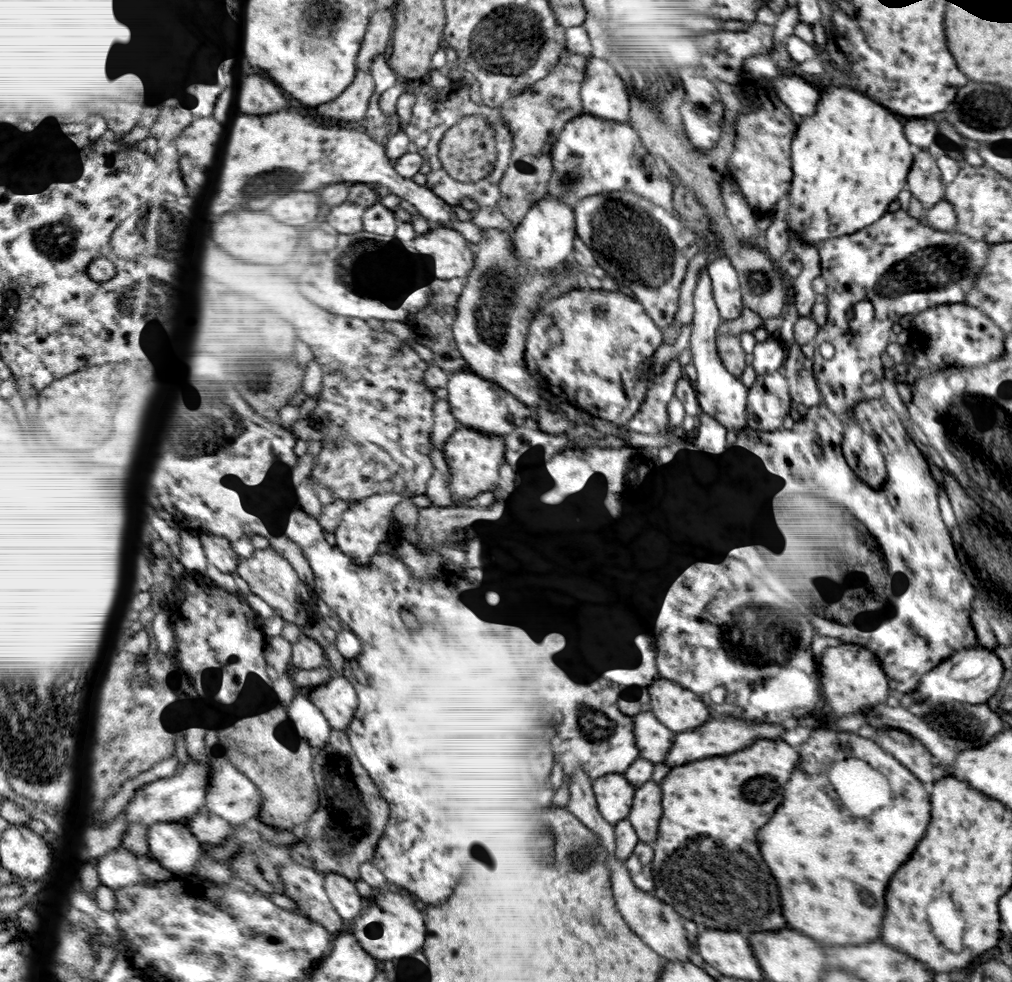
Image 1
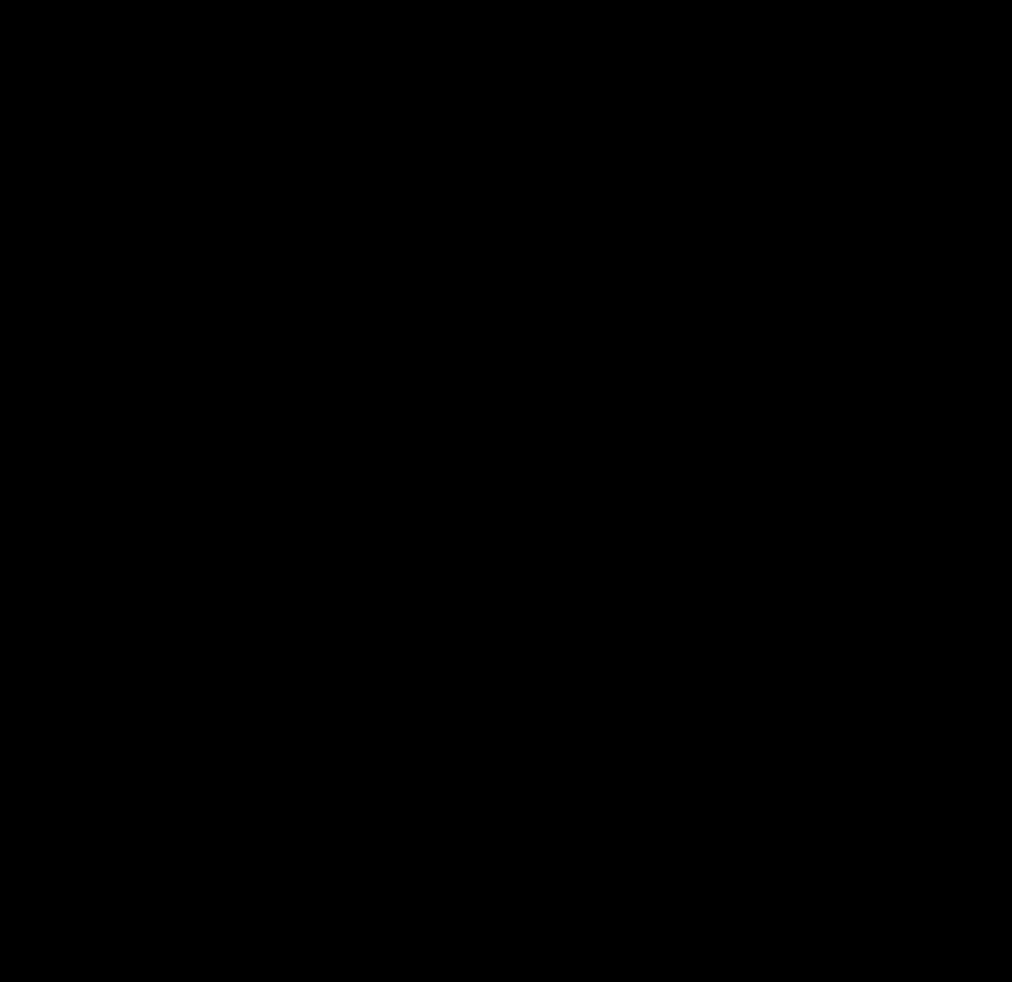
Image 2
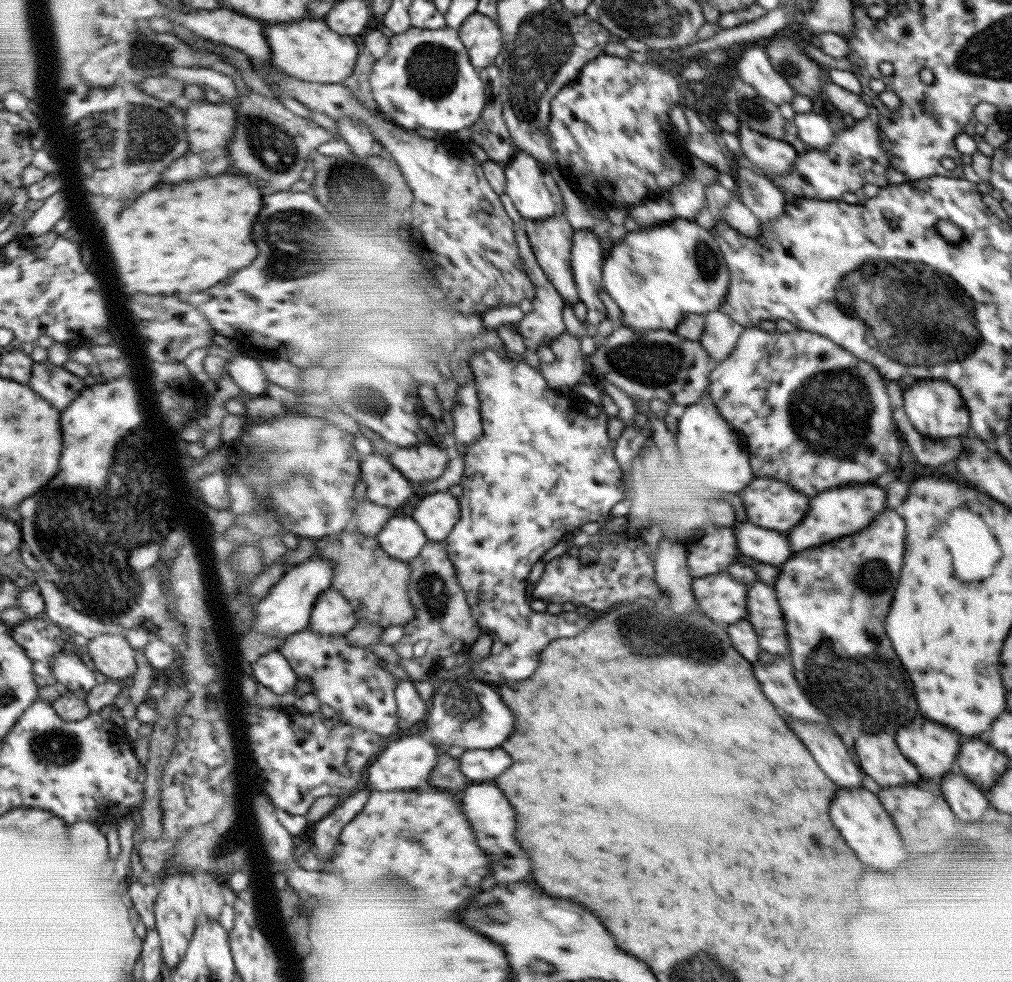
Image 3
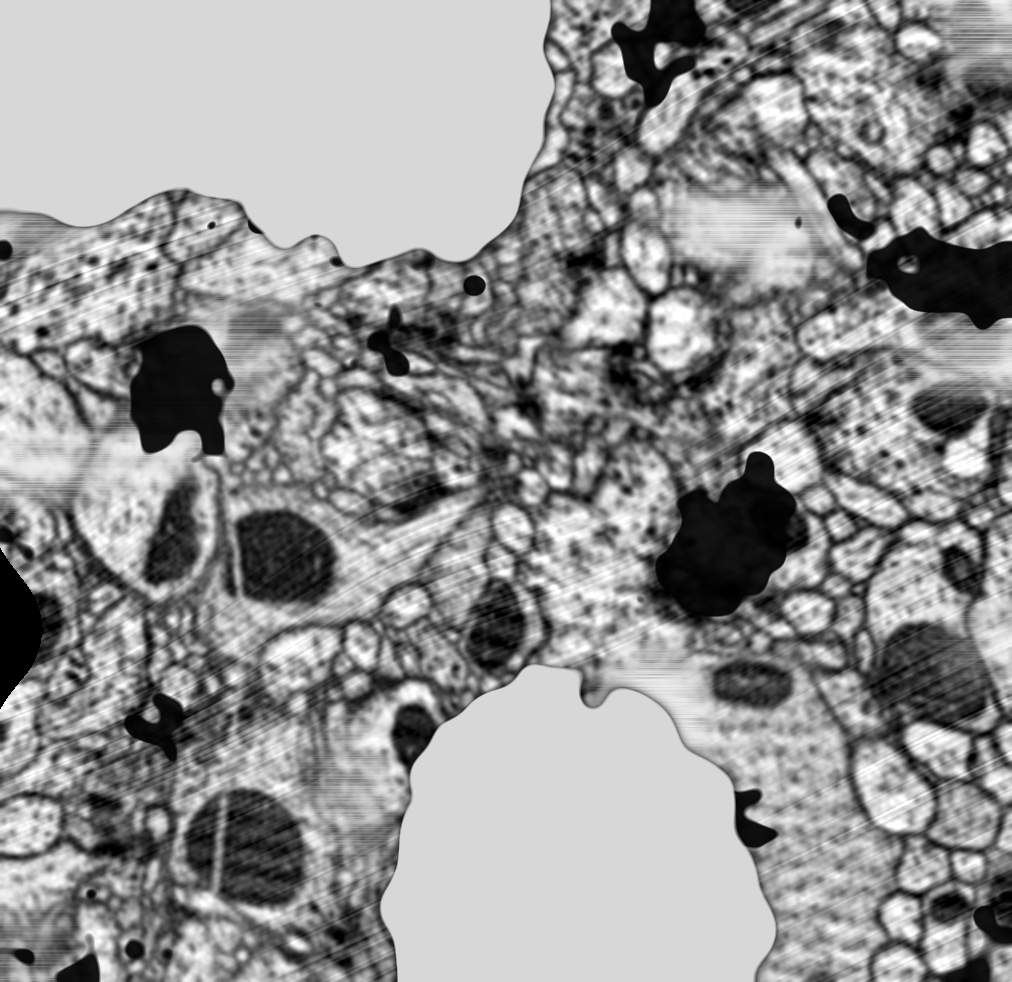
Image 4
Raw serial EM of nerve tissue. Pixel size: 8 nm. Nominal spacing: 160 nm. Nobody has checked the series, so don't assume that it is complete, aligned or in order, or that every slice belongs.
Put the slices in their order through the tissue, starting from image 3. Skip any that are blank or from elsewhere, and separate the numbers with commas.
3, 1, 4

